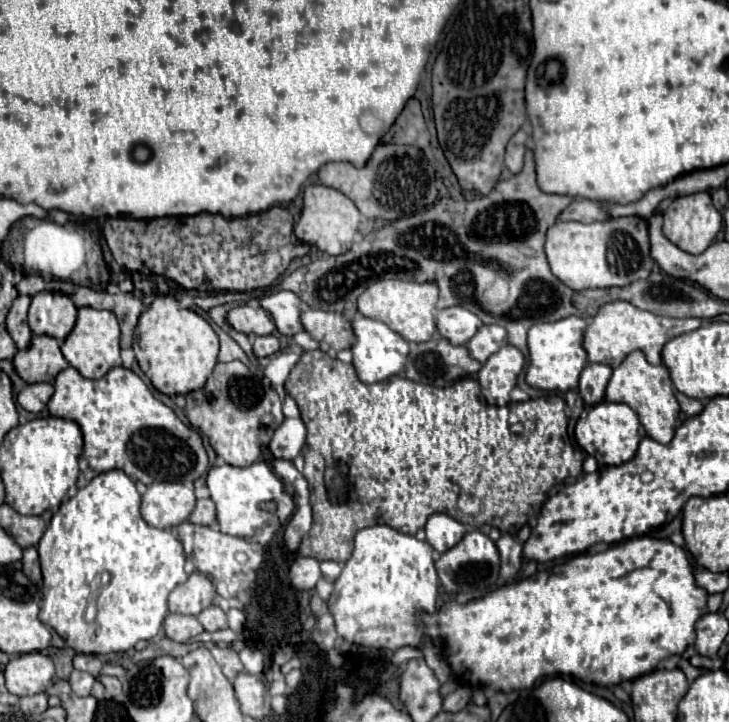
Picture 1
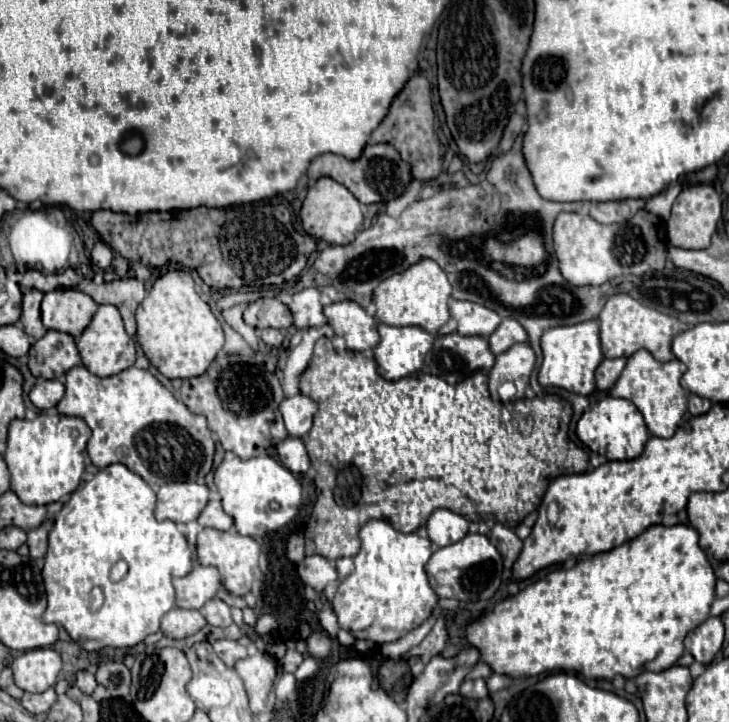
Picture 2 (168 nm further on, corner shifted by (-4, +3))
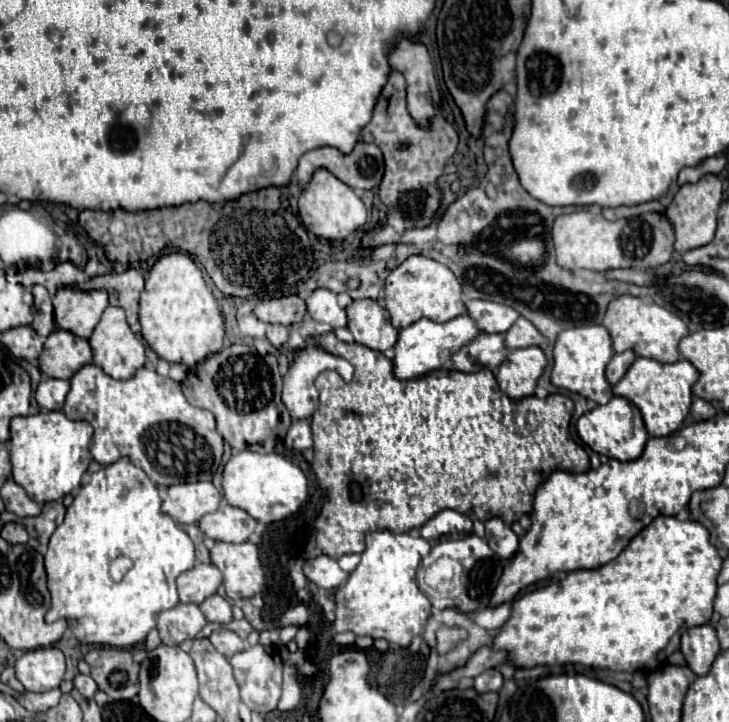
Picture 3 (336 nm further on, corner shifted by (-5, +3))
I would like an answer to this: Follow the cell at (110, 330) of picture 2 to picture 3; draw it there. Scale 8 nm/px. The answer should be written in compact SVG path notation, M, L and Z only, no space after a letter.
M107 306L99 324L95 326L91 338L89 338L91 350L93 350L93 364L99 366L107 376L111 378L131 378L135 370L143 368L145 364L145 346L137 340L137 336L131 332L125 312L115 306Z

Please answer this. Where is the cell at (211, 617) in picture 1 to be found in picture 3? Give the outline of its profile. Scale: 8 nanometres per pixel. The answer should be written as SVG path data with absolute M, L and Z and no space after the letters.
M219 594L207 598L203 604L197 604L201 608L201 612L205 614L205 618L209 622L215 622L215 624L229 624L233 620L233 614L231 614L231 606L225 598L221 598Z

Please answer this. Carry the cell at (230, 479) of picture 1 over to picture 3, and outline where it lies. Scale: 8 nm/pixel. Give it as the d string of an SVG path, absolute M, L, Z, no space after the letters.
M275 451L269 454L257 454L257 452L239 452L229 458L223 470L223 492L227 502L231 506L237 506L245 510L251 518L255 518L261 524L271 524L271 522L281 522L289 516L293 516L307 501L307 478L299 466L291 464L283 456L279 456Z

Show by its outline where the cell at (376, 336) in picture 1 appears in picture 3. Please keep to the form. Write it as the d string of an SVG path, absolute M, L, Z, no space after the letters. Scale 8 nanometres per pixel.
M465 314L465 316L457 316L449 322L437 324L433 320L421 318L415 324L401 328L399 330L399 338L395 344L395 356L393 356L393 374L399 380L411 380L417 376L423 376L431 370L437 370L439 366L443 366L445 362L449 362L449 358L469 340L473 340L479 334L475 322Z

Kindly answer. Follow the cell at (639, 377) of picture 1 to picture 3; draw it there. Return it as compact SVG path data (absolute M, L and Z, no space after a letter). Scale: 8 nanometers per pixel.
M637 358L625 376L613 386L613 394L631 400L641 410L649 436L669 436L681 428L685 416L689 414L693 400L691 386L697 382L697 378L699 372L687 360L665 364L653 358Z

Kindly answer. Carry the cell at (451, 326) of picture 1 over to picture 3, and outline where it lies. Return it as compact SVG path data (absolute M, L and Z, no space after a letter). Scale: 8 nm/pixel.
M467 300L467 314L475 320L481 332L507 332L519 314L505 304L495 304L489 300Z

